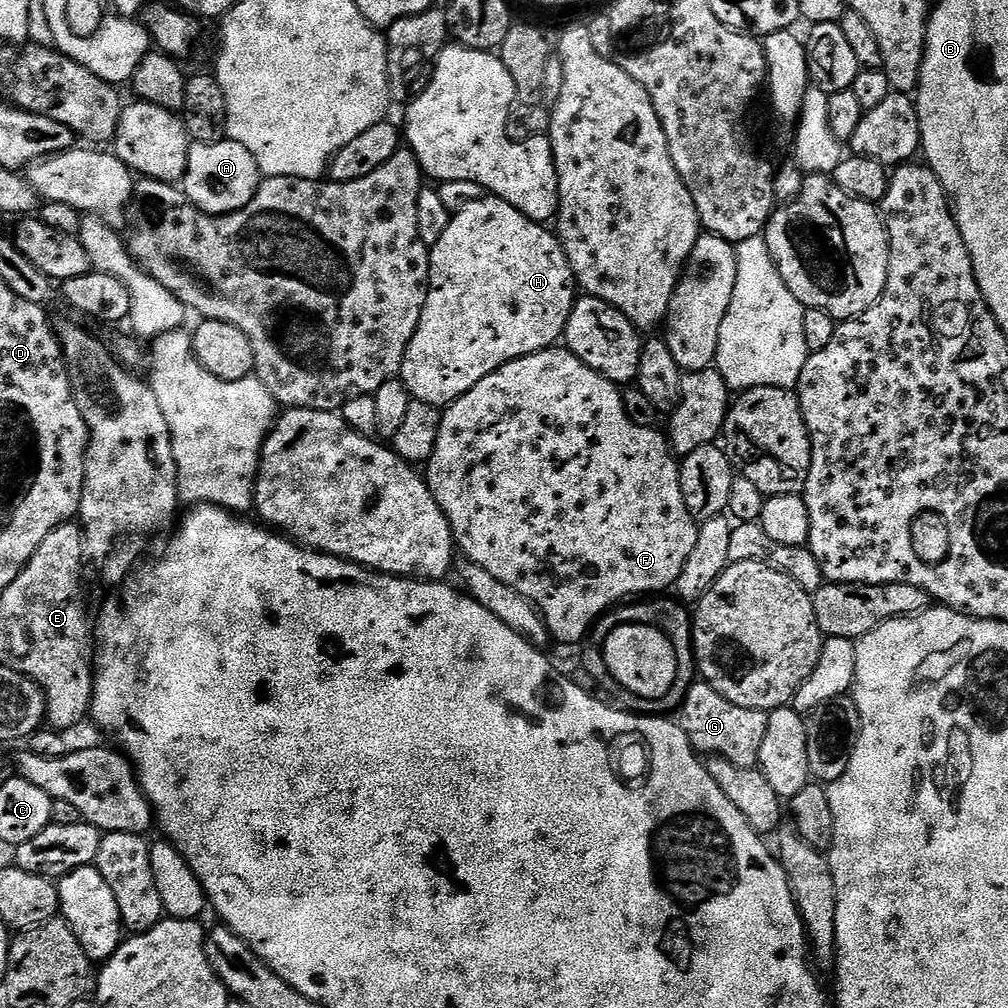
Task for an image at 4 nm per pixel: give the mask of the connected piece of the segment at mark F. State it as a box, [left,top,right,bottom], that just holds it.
[426,346,700,644]

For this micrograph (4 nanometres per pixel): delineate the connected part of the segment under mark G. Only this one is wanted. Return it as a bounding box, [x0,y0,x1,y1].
[678,682,768,768]

